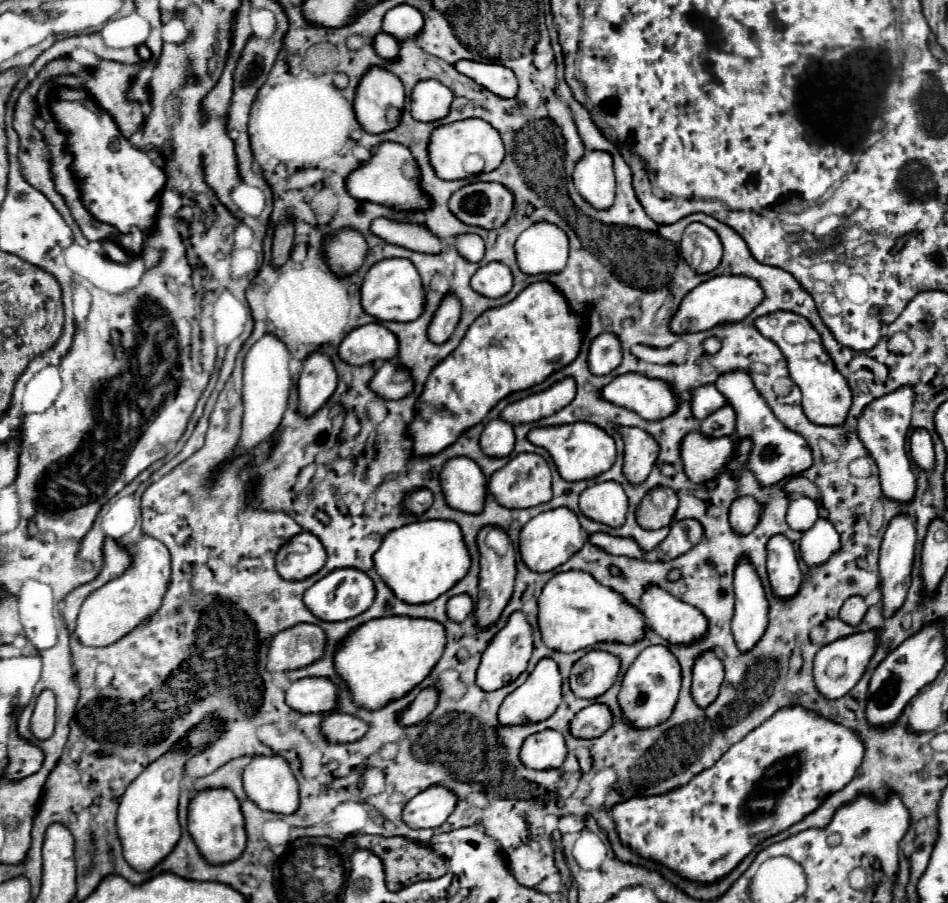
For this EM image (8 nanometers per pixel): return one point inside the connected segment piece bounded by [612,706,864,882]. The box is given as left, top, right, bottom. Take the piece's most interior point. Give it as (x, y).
(784, 769)

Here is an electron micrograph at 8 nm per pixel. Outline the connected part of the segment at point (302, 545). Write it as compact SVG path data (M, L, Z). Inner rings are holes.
M310 532L296 534L276 554L276 570L286 580L304 580L316 574L324 562L326 550Z

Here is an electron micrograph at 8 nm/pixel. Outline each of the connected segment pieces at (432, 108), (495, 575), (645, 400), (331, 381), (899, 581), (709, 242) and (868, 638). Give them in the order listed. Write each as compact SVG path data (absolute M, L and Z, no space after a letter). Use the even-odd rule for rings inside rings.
M422 80L414 86L412 92L412 118L420 122L430 122L444 118L450 110L454 94L448 86L444 86L438 80Z
M480 530L476 538L480 550L480 594L476 604L476 616L480 628L486 628L498 620L500 612L504 610L504 606L512 596L516 578L514 550L510 548L500 558L492 548L484 544L484 536L486 530Z
M632 372L616 376L600 394L604 400L634 410L646 420L666 418L674 414L678 406L672 388L664 380L652 380Z
M324 352L308 354L298 380L300 412L304 416L314 414L334 394L336 384L338 384L338 374L332 360L324 356Z
M896 514L882 538L880 546L880 586L882 586L882 604L884 604L884 616L892 616L906 598L906 592L910 588L910 574L914 564L914 548L916 548L916 520L910 514Z
M694 222L694 224L686 226L686 230L682 234L680 248L682 248L682 256L686 260L690 258L694 248L702 248L704 250L702 264L696 270L698 274L712 272L720 264L720 260L722 260L722 242L720 242L718 234L712 228L700 224L700 222Z
M868 630L868 632L856 632L852 636L834 640L832 644L826 644L814 658L814 680L816 680L816 688L826 696L826 698L840 698L844 694L848 694L856 682L862 678L862 674L866 672L866 666L872 658L872 652L876 652L876 632Z

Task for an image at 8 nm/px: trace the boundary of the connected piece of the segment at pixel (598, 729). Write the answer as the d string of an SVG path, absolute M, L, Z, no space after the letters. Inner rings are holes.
M590 704L580 710L572 724L570 732L576 738L598 738L612 726L612 712L606 704Z

